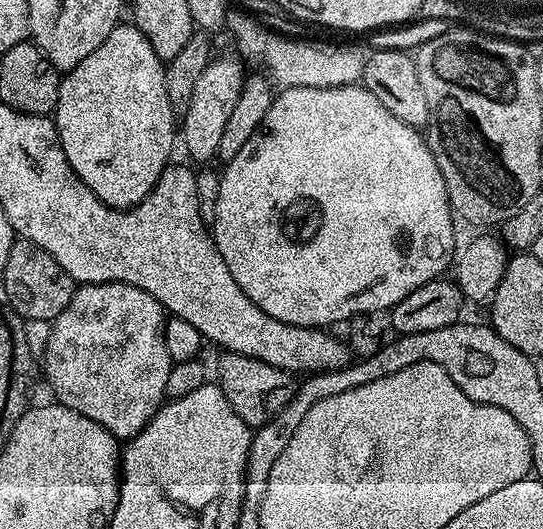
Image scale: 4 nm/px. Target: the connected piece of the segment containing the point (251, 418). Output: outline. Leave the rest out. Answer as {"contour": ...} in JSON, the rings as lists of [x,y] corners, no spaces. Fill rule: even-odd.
{"contour":[[[220,353],[219,378],[217,384],[225,392],[225,400],[245,420],[245,424],[252,428],[264,426],[269,420],[273,420],[284,408],[291,403],[297,382],[292,375],[281,368],[273,368],[253,356],[241,356],[240,354]]]}

